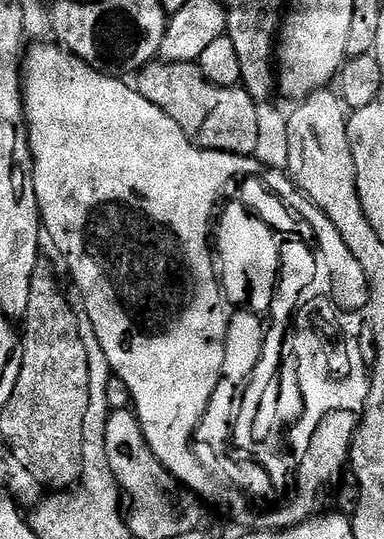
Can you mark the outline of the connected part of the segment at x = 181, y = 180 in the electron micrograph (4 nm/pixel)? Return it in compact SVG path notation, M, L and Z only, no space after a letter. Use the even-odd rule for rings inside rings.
M36 44L36 45L33 45L33 47L34 47L34 48L33 48L33 50L32 50L32 47L31 47L31 49L29 49L29 50L28 50L28 51L27 51L27 54L26 54L26 57L25 57L25 59L24 59L24 69L23 69L23 71L22 71L22 73L23 73L23 75L24 75L24 114L25 114L25 116L27 116L27 118L28 118L28 135L29 135L29 136L30 136L30 144L31 144L31 145L32 145L32 159L33 159L33 160L35 160L35 162L36 162L36 163L35 163L35 164L34 164L34 192L35 192L35 193L36 193L36 195L37 195L37 196L38 196L38 208L39 208L39 209L40 209L40 221L41 221L41 223L42 223L42 226L43 226L43 229L44 229L44 230L45 230L45 231L46 231L46 234L47 234L47 237L48 237L48 234L49 234L49 236L50 236L50 237L52 237L52 242L53 242L53 244L54 244L54 245L56 245L56 246L57 246L57 248L58 248L58 249L60 249L60 250L61 250L61 252L62 252L62 253L64 253L64 254L68 254L68 270L69 270L69 272L70 272L70 273L72 273L72 278L73 278L73 280L74 280L74 281L76 281L76 286L77 286L77 288L78 288L78 289L80 289L80 298L81 298L81 300L82 300L82 301L84 301L84 310L85 310L85 312L86 312L86 313L88 313L88 315L86 315L86 321L87 321L87 322L89 322L89 323L90 323L90 324L94 324L94 332L98 332L98 344L102 344L102 352L106 352L106 360L107 360L107 361L108 361L108 369L109 369L109 371L111 371L111 373L112 373L112 374L113 374L113 375L115 375L115 377L118 377L118 378L120 378L120 379L121 379L121 380L122 380L122 382L123 382L123 383L124 383L124 384L126 384L126 388L127 388L127 389L128 389L128 392L129 392L129 396L130 396L130 398L131 398L131 401L130 401L130 402L131 402L131 405L132 405L132 406L133 406L133 407L134 407L134 413L135 413L135 415L136 415L136 419L138 419L138 420L139 420L139 422L140 422L140 427L141 427L141 428L142 428L142 432L143 432L143 433L144 433L144 438L145 438L145 439L146 439L146 441L147 441L147 442L148 442L148 447L149 447L149 448L151 448L151 450L152 450L152 455L154 455L154 456L155 456L155 458L157 458L157 459L158 459L158 460L159 460L159 462L160 462L160 463L161 463L161 464L163 464L163 466L164 466L164 467L165 467L165 469L167 469L167 470L168 470L168 473L169 473L169 474L171 474L171 476L172 476L172 478L173 478L173 479L175 479L175 481L176 481L176 482L177 482L177 483L179 483L179 482L185 482L185 484L186 484L186 485L188 485L188 486L189 486L189 488L190 488L190 489L192 489L192 490L196 490L196 489L198 489L198 488L199 488L199 486L202 486L202 478L201 478L201 482L200 482L200 462L199 462L199 460L198 460L198 459L196 459L196 454L195 454L195 452L194 452L194 451L192 451L192 433L194 433L194 432L195 432L195 430L196 430L196 426L197 426L197 427L199 427L199 426L200 426L200 425L201 425L201 423L202 423L202 411L203 411L203 410L204 410L204 402L206 402L206 401L208 401L208 394L211 394L211 393L212 393L212 386L214 386L214 385L215 385L215 382L216 382L216 380L215 380L215 379L216 379L216 375L218 375L218 374L220 374L220 370L221 370L221 366L220 366L220 361L219 361L219 360L220 360L220 358L223 358L223 356L225 356L225 353L224 353L224 338L225 338L225 325L226 325L226 312L227 312L227 311L228 311L228 307L229 307L229 306L233 306L233 307L234 307L234 309L235 309L235 310L236 310L236 334L256 334L256 330L260 330L260 334L268 334L268 314L280 314L280 318L284 318L284 322L280 322L280 318L276 318L276 326L284 326L284 330L276 330L276 334L268 334L268 342L272 342L272 346L276 346L276 350L284 350L284 358L288 358L288 362L284 362L284 366L288 366L288 370L284 370L284 382L280 382L280 406L272 406L272 402L268 402L268 398L264 398L264 410L260 410L260 414L256 414L256 418L260 418L260 422L261 422L261 423L264 423L264 414L272 414L272 418L296 418L296 426L298 426L298 418L300 418L300 426L298 426L298 428L300 428L300 444L312 444L312 442L314 442L314 440L312 440L312 438L314 438L314 434L316 434L316 430L318 430L318 428L336 428L336 430L342 430L342 428L357 428L357 427L355 427L355 426L354 426L354 425L352 425L352 413L353 413L353 412L350 412L350 410L352 410L352 411L355 411L355 410L356 410L356 406L360 406L360 398L364 398L364 394L365 394L365 392L366 392L366 388L365 388L365 387L364 387L364 383L363 383L363 382L360 382L360 381L359 381L359 380L357 380L357 372L356 372L356 370L355 370L355 369L354 369L354 368L350 368L350 346L349 346L349 354L348 354L348 346L347 346L347 344L346 344L346 343L344 343L344 334L343 334L343 332L342 332L342 331L340 331L340 317L341 317L341 318L342 318L342 311L341 311L341 309L340 309L340 307L339 307L339 306L337 306L337 305L336 305L336 303L335 303L335 302L333 302L333 301L332 301L332 299L331 299L331 297L332 297L332 287L331 287L331 285L329 285L329 283L331 283L331 280L332 280L332 277L331 277L331 276L330 276L330 272L329 272L329 271L328 271L328 269L327 269L327 268L326 268L326 256L325 256L325 255L324 255L324 247L325 247L325 246L323 246L323 244L321 244L321 243L320 243L320 234L316 234L316 226L312 226L312 222L308 222L308 218L304 218L304 206L296 206L296 198L284 198L284 194L280 194L280 190L276 190L276 182L268 182L268 178L264 178L264 174L269 174L269 173L270 173L270 172L271 172L271 171L272 171L272 168L270 168L270 167L268 167L268 166L263 166L263 167L262 167L262 168L261 168L261 169L260 169L260 170L248 170L248 174L246 174L246 156L245 156L245 155L243 155L243 154L227 154L227 153L226 153L226 152L218 152L218 151L217 151L217 150L202 150L202 149L200 149L200 147L198 147L198 146L196 146L196 145L195 145L195 144L193 144L193 142L191 142L191 141L190 141L190 139L188 139L188 137L187 137L187 136L186 136L186 132L182 132L182 128L178 128L178 124L174 124L174 120L170 120L170 116L166 116L166 112L162 112L162 108L158 108L158 107L157 107L157 106L155 106L155 105L154 105L154 104L150 104L150 100L146 100L146 96L142 96L142 95L141 95L141 94L140 94L140 92L139 92L139 90L137 90L137 89L136 89L136 87L135 87L135 85L132 85L132 84L129 84L129 83L128 83L128 86L127 86L127 84L126 84L126 83L124 83L124 82L127 82L127 81L124 81L124 80L121 80L121 79L120 79L120 78L119 78L119 77L116 77L116 76L113 76L113 75L110 75L110 74L104 74L104 73L102 73L102 71L101 71L101 70L96 70L96 69L95 69L95 68L94 68L94 67L92 67L92 66L91 66L91 65L90 65L90 64L86 64L86 63L85 63L85 62L83 62L83 61L82 61L82 60L81 60L81 59L80 59L80 58L76 58L76 57L74 57L74 55L73 55L73 54L71 54L71 52L70 52L70 51L69 51L69 50L66 50L66 49L64 49L64 47L63 47L63 46L61 46L61 45L59 45L59 44ZM308 418L336 418L336 426L321 426L321 425L320 425L320 422L318 422L318 424L310 424L310 428L308 428Z

